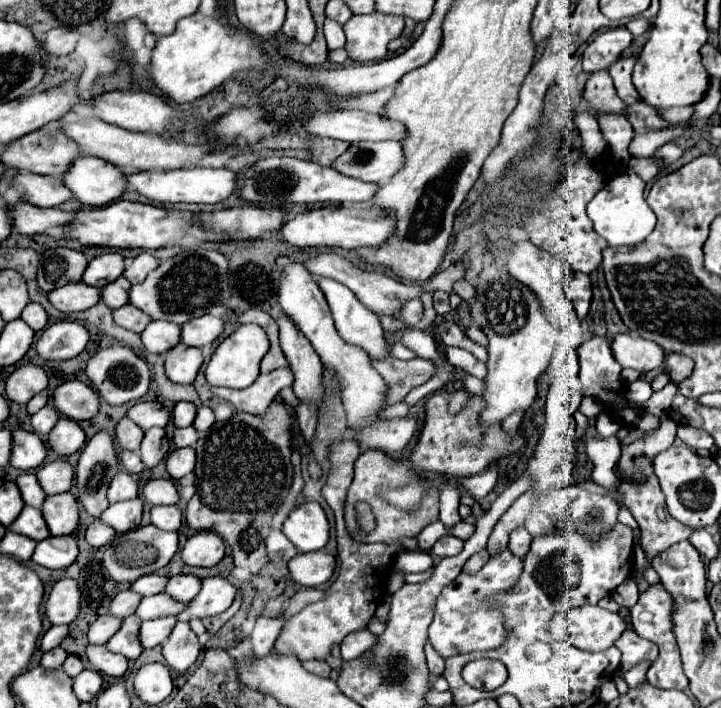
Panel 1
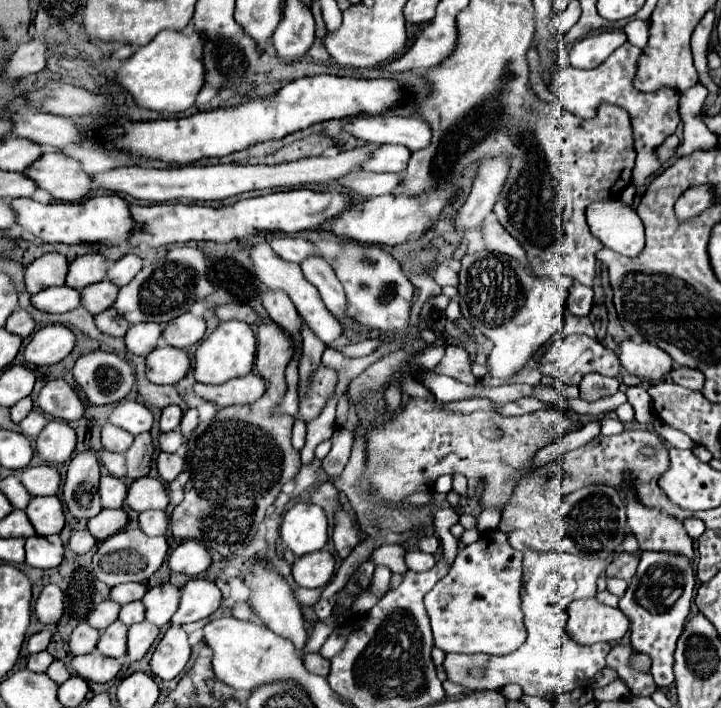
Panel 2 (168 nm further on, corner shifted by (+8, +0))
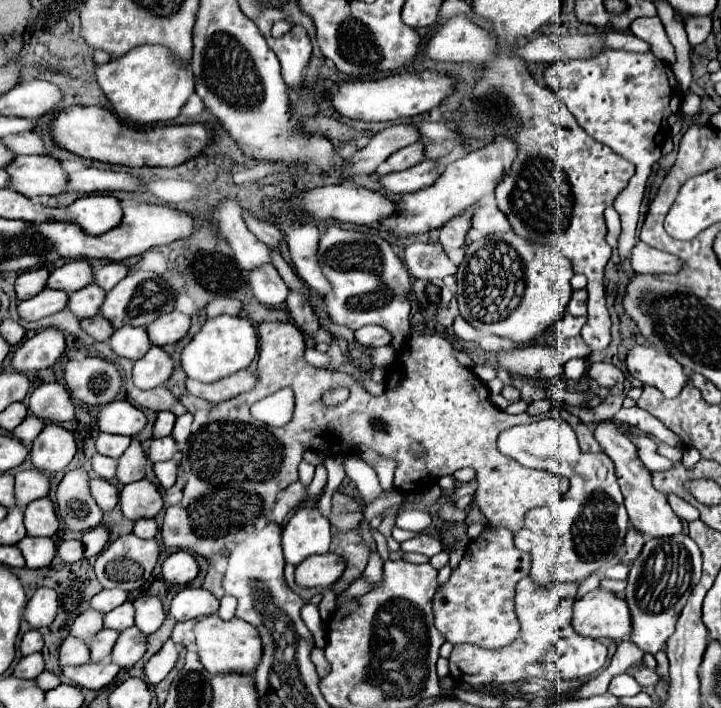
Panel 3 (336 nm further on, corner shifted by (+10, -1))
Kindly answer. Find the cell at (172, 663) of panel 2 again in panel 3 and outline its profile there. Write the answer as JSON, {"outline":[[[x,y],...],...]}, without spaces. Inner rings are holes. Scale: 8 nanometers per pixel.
{"outline":[[[168,640],[168,642],[160,648],[160,652],[156,652],[156,654],[148,660],[148,664],[146,664],[146,668],[144,668],[144,674],[146,674],[148,682],[150,682],[150,684],[162,682],[162,680],[168,676],[168,672],[174,668],[176,660],[178,660],[178,646],[176,646],[172,640]]]}

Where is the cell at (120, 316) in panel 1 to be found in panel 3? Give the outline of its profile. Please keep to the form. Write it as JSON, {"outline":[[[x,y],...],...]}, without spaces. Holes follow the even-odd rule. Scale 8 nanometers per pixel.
{"outline":[[[96,314],[88,320],[80,320],[80,326],[86,334],[90,334],[94,340],[108,340],[112,334],[114,334],[114,328],[112,324],[102,316],[102,314]]]}

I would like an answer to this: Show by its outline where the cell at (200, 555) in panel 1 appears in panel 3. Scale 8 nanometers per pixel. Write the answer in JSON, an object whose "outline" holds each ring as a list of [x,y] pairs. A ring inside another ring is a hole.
{"outline":[[[178,550],[162,562],[162,576],[168,584],[188,584],[196,578],[196,574],[198,564],[194,556],[186,550]]]}

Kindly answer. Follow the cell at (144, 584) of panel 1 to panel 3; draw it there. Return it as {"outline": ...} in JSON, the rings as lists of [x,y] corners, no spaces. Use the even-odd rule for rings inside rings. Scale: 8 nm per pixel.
{"outline":[[[102,590],[102,592],[98,592],[98,594],[90,600],[90,608],[96,610],[96,612],[106,614],[106,612],[110,612],[112,608],[124,604],[126,598],[128,598],[128,594],[126,594],[124,590]]]}

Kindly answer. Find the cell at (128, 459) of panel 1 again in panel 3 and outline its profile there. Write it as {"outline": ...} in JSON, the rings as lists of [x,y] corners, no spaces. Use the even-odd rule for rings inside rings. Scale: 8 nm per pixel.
{"outline":[[[94,454],[92,456],[92,470],[98,478],[106,478],[106,480],[112,480],[114,476],[104,476],[104,474],[116,474],[116,460],[108,458],[108,456],[102,456],[102,454]]]}

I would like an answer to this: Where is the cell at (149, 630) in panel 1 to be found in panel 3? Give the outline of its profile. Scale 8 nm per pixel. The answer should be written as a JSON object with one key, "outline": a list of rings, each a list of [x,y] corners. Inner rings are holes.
{"outline":[[[126,628],[124,632],[120,632],[112,654],[110,654],[110,662],[118,664],[120,668],[130,668],[134,666],[146,652],[146,636],[140,634],[140,630]]]}

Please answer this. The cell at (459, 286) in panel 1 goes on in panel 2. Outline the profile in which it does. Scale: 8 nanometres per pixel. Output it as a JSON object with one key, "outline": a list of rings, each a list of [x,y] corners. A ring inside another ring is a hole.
{"outline":[[[448,261],[440,263],[436,269],[434,269],[434,281],[440,285],[440,287],[446,287],[446,285],[458,285],[458,275],[448,267]]]}

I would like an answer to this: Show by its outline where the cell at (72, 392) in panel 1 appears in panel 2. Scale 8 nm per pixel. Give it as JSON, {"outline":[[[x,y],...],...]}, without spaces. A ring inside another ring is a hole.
{"outline":[[[64,379],[48,381],[42,387],[36,403],[44,413],[62,421],[78,421],[84,413],[78,393]]]}

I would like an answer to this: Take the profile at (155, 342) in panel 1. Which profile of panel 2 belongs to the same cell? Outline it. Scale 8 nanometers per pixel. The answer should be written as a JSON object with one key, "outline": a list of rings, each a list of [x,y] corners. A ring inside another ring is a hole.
{"outline":[[[142,323],[142,325],[132,325],[124,337],[126,347],[134,355],[148,355],[152,349],[160,345],[162,337],[162,325],[158,323]]]}

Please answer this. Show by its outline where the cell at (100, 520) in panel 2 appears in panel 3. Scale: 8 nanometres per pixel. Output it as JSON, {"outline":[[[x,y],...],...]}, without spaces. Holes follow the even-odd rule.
{"outline":[[[100,524],[96,530],[88,530],[82,536],[82,544],[84,544],[84,558],[94,558],[98,556],[104,546],[108,542],[108,530],[104,524]]]}

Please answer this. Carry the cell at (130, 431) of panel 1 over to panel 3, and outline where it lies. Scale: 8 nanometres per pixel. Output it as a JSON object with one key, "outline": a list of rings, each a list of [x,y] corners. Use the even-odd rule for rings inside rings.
{"outline":[[[100,434],[96,438],[96,450],[104,456],[110,456],[110,458],[120,458],[126,448],[130,446],[130,440],[132,438],[124,438],[124,436],[112,436],[112,434]]]}

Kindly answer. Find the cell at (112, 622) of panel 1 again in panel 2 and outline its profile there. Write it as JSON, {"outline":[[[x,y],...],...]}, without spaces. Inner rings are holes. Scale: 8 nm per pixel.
{"outline":[[[86,621],[80,623],[80,625],[72,631],[72,637],[70,637],[70,651],[72,651],[72,655],[92,653],[92,651],[96,649],[98,637],[100,637],[100,631],[98,631],[98,629],[90,627]]]}

